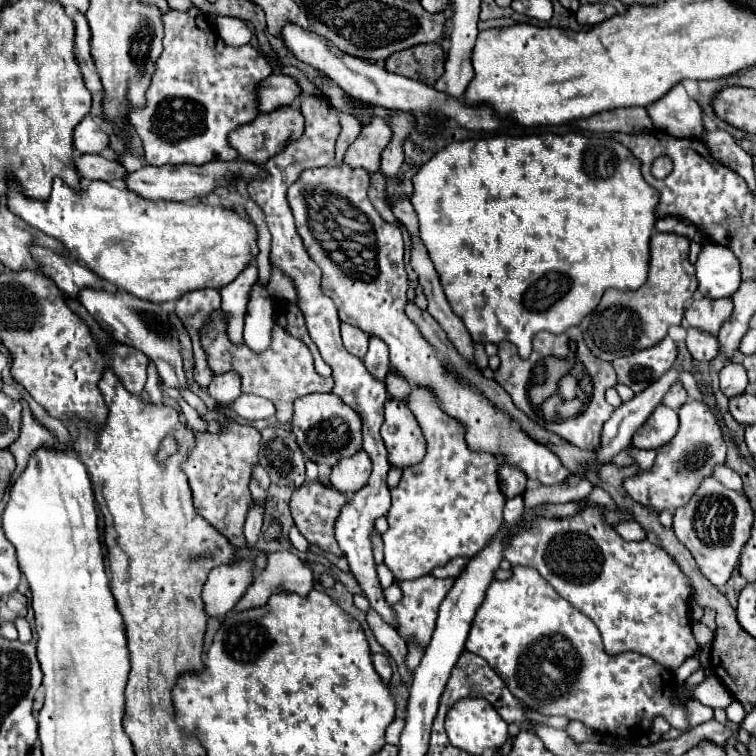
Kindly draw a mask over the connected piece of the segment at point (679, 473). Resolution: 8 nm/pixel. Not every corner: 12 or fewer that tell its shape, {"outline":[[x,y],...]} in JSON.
{"outline":[[705,401],[681,405],[677,435],[623,481],[657,515],[677,511],[725,463]]}

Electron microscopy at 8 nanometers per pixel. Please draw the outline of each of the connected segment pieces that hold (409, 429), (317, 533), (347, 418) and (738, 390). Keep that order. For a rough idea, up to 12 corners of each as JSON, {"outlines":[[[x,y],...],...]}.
{"outlines":[[[401,401],[385,403],[381,427],[395,469],[425,457],[417,419]],[[319,481],[291,497],[291,515],[311,545],[341,557],[333,537],[347,499]],[[333,393],[297,399],[305,457],[333,467],[361,449],[361,419]],[[727,363],[721,373],[721,391],[741,395],[747,387],[745,367]]]}

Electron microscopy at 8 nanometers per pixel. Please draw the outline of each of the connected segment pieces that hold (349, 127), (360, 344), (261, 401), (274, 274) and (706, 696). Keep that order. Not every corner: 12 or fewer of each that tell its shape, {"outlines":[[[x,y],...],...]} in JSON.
{"outlines":[[[331,107],[341,123],[335,161],[341,163],[347,147],[361,131],[353,115]],[[341,323],[341,337],[349,353],[365,357],[369,335]],[[245,395],[227,409],[249,421],[275,415],[273,403],[257,395]],[[271,269],[267,291],[297,303],[295,287],[287,275]],[[713,675],[691,697],[711,709],[725,709],[733,697]]]}

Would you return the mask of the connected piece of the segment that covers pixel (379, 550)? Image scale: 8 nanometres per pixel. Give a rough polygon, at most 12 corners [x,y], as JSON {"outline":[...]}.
{"outline":[[373,531],[373,553],[375,563],[384,560],[384,544],[381,535]]}

